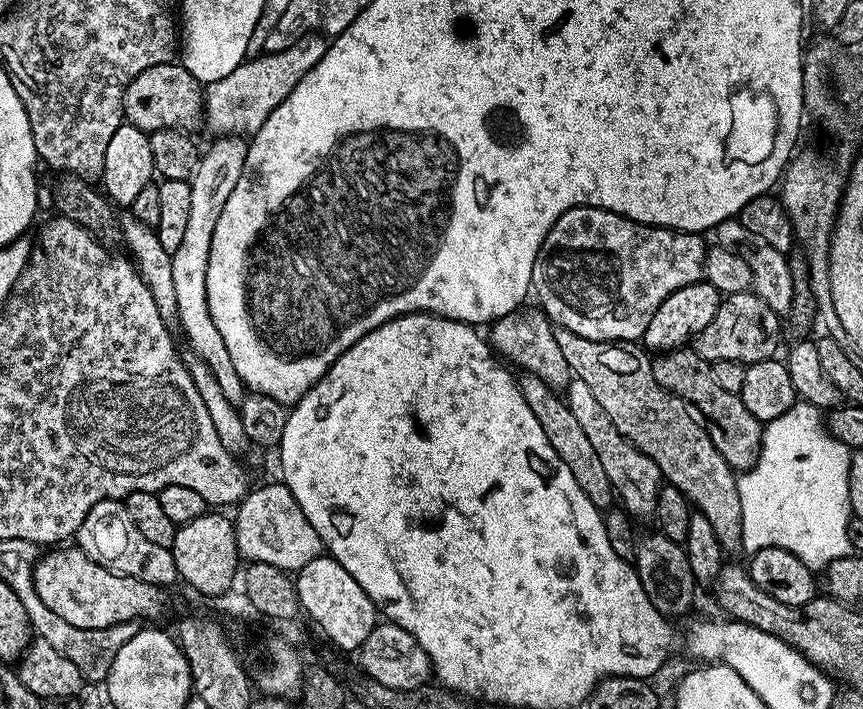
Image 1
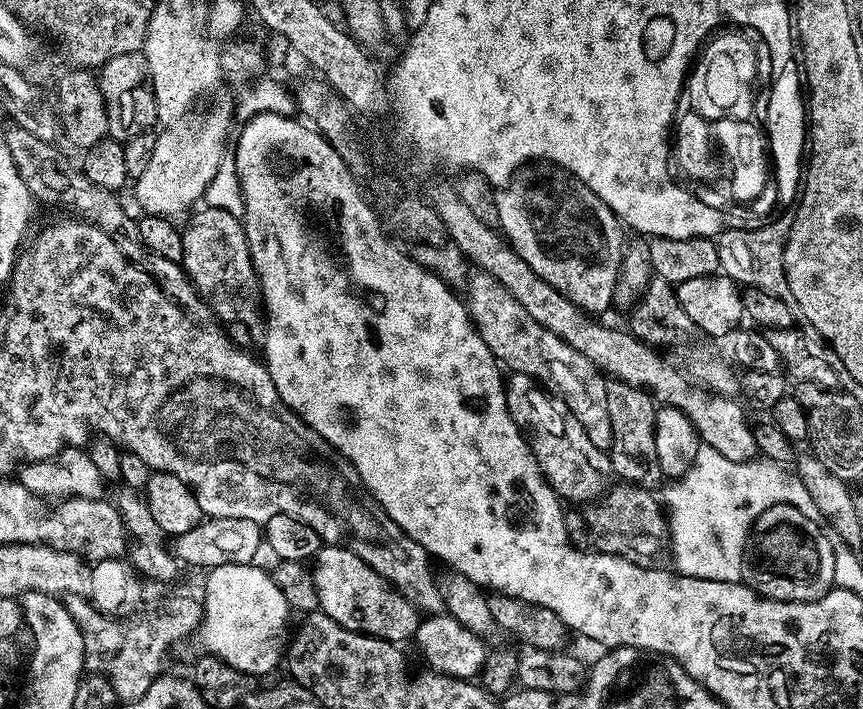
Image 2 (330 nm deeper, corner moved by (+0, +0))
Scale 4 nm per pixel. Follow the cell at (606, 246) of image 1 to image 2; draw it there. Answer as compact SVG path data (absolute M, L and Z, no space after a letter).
M533 162L525 164L523 168L520 168L513 174L511 180L496 192L496 200L498 218L500 219L499 231L504 239L512 245L513 250L520 255L522 262L526 262L526 266L530 266L530 270L534 270L534 274L538 274L538 278L550 282L550 286L554 290L561 292L570 303L577 304L577 306L583 308L585 313L600 314L596 312L609 311L612 308L614 286L618 282L618 270L622 266L622 258L624 257L624 245L626 243L626 235L624 236L625 229L620 221L616 219L616 215L594 194L594 190L590 190L590 186L586 186L580 179L569 174L566 169L561 168L558 164Z

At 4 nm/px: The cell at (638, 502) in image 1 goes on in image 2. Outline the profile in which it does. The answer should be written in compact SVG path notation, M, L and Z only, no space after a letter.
M479 270L469 275L466 285L466 307L472 317L472 325L476 332L486 342L486 346L496 355L497 361L505 369L521 372L539 380L545 389L555 395L582 422L582 430L590 437L590 442L598 446L598 450L608 452L612 446L614 430L610 430L610 410L606 410L606 386L608 380L599 368L578 350L574 350L560 336L550 334L546 326L538 326L530 314L515 300L514 294L498 282L498 278L490 278L490 274Z

